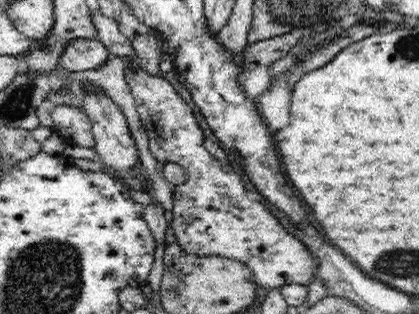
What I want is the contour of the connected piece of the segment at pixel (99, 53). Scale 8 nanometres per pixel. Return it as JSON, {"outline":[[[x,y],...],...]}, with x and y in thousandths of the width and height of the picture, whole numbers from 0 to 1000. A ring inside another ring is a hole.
{"outline":[[[181,121],[153,143],[141,201],[158,223],[200,229],[248,207],[260,188],[263,169],[236,124]]]}

